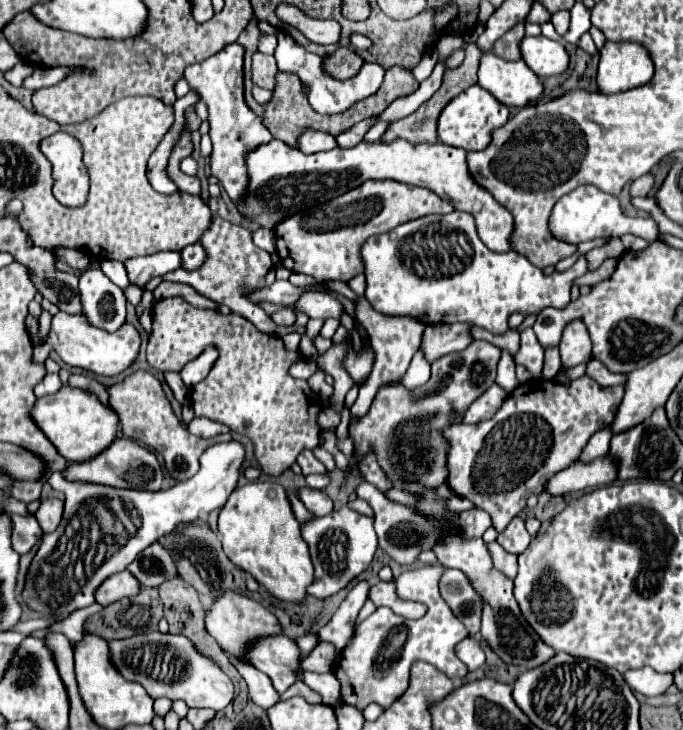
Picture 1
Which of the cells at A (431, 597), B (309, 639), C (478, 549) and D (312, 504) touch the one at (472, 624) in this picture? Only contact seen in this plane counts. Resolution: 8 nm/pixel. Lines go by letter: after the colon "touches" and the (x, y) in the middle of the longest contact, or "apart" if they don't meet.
A: touches (450, 607)
B: apart
C: touches (475, 590)
D: apart

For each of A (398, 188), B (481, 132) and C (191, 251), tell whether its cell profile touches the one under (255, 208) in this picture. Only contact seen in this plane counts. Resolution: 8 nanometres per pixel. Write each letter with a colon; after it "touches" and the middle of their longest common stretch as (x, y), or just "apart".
A: touches (362, 183)
B: touches (453, 146)
C: apart

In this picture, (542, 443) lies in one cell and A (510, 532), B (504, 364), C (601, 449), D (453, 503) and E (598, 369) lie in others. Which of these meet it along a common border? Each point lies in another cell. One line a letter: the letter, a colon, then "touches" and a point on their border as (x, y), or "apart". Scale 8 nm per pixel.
A: touches (508, 523)
B: touches (514, 388)
C: touches (589, 439)
D: touches (466, 498)
E: touches (599, 383)

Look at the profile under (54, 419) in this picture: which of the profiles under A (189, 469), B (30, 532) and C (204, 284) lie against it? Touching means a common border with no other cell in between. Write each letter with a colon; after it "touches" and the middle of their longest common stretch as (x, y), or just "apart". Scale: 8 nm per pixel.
A: touches (117, 416)
B: apart
C: apart

